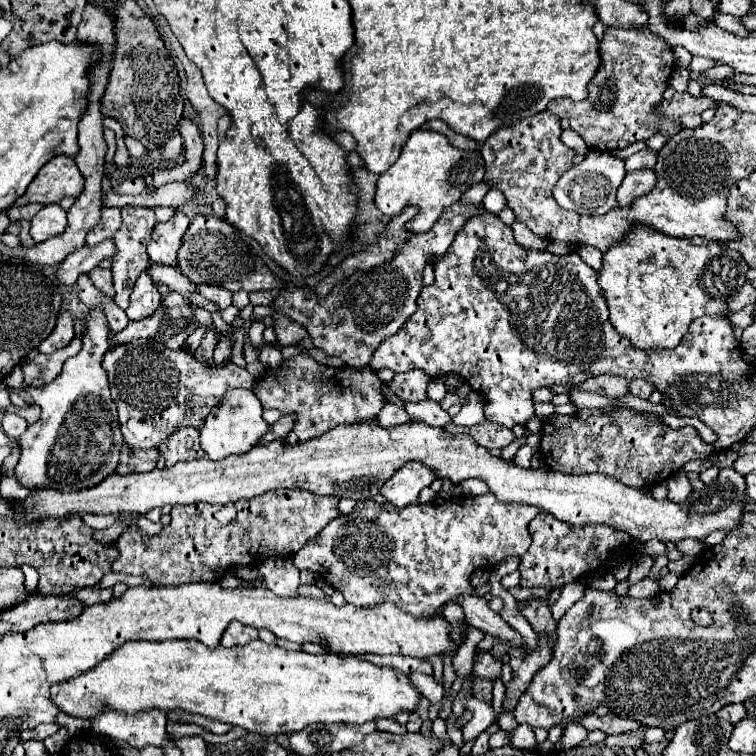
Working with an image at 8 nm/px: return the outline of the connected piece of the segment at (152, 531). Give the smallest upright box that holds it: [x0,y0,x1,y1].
[137,515,163,536]

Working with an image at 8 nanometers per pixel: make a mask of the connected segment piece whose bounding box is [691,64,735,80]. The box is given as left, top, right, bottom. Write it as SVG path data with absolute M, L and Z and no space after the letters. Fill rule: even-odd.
M715 64L711 70L707 70L707 72L703 72L703 74L693 72L691 78L697 80L699 76L705 76L705 78L711 78L711 80L725 80L725 78L729 78L729 76L733 76L733 74L735 74L733 68L727 68L725 64Z

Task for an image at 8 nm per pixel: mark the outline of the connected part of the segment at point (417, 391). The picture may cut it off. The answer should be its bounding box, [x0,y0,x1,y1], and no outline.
[389,370,431,402]

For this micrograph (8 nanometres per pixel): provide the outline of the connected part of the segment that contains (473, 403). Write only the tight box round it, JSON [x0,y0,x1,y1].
[453,392,485,426]

